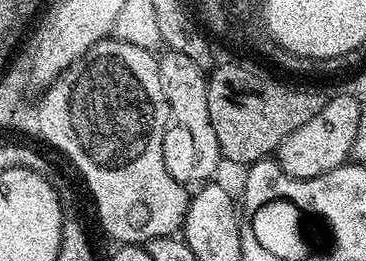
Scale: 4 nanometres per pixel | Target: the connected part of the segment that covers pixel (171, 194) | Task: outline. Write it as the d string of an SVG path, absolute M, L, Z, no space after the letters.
M106 38L97 41L79 60L69 65L51 84L48 84L42 94L44 96L40 98L39 102L37 101L37 126L39 126L39 132L61 155L68 156L71 159L72 166L83 175L83 180L87 183L87 188L91 191L92 198L95 199L95 208L99 211L99 220L103 223L104 230L115 239L115 242L119 244L146 245L147 241L153 238L176 235L182 229L183 219L187 213L189 192L184 185L177 183L171 177L169 170L165 170L163 134L169 124L169 113L165 90L161 82L161 74L159 73L158 59L150 51L141 49L140 46L133 46L129 42L116 38Z

